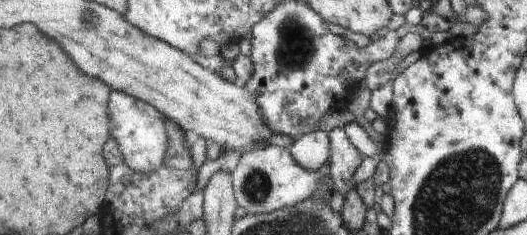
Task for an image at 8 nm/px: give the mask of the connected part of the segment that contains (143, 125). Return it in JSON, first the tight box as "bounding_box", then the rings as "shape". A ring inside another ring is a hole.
{"bounding_box":[109,90,170,174],"shape":[[[113,90],[113,99],[109,99],[109,115],[113,115],[113,137],[120,144],[124,163],[144,174],[159,170],[170,147],[167,117],[151,104],[117,90]]]}

